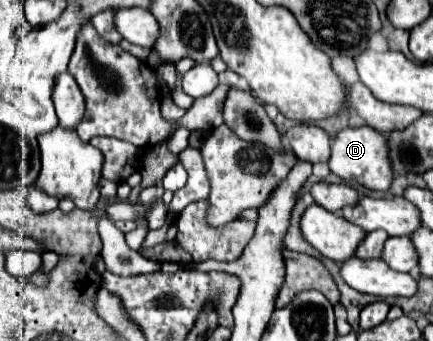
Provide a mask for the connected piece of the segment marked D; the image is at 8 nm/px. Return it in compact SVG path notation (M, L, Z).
M347 127L341 133L337 133L331 141L331 157L329 157L329 169L339 175L343 181L353 181L359 185L365 185L373 191L387 191L393 179L389 157L387 157L387 143L385 135L377 133L371 127Z

